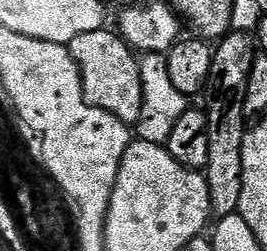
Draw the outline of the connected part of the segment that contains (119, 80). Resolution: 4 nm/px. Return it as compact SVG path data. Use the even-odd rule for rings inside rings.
M102 29L83 33L67 44L73 60L81 70L83 93L92 107L103 109L119 121L136 125L143 113L143 80L140 76L138 56L116 30Z

